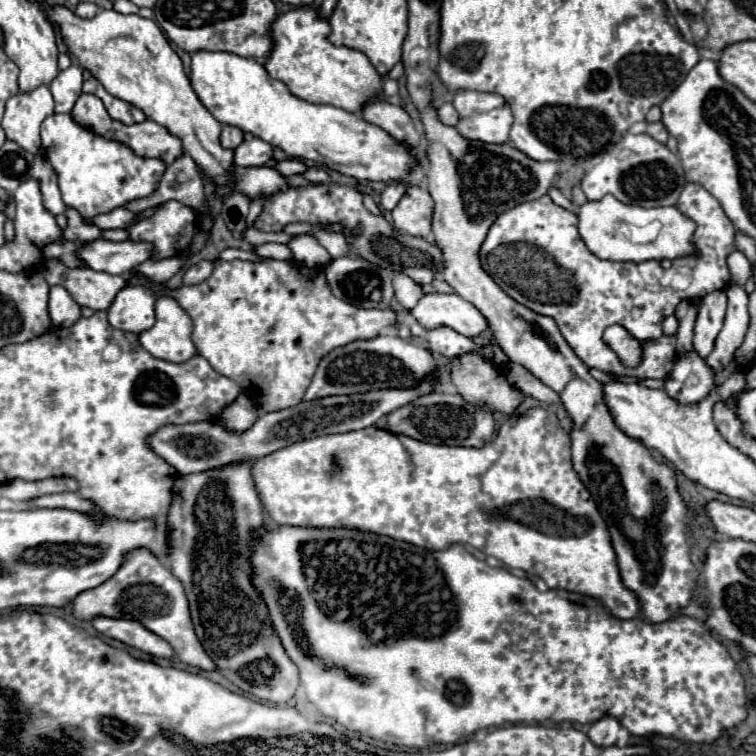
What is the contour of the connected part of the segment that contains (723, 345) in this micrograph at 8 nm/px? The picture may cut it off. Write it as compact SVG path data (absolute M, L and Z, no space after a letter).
M729 284L725 288L725 294L729 298L725 326L717 336L715 350L705 360L707 366L715 374L719 374L723 368L727 368L731 364L735 350L741 346L741 342L747 334L747 328L749 328L749 312L747 312L749 296L747 296L747 292L737 284Z

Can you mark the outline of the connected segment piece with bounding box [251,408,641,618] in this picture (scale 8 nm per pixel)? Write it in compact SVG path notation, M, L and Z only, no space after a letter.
M531 408L521 416L513 416L509 418L501 428L499 434L495 436L495 440L501 442L489 442L483 448L463 448L463 446L435 446L435 444L427 444L427 442L419 442L407 436L397 436L391 434L389 430L381 430L375 426L363 428L363 430L355 430L355 432L345 432L345 434L331 434L331 436L317 436L311 440L301 440L295 442L287 448L275 450L259 460L253 462L251 468L251 476L259 494L259 500L263 502L269 518L277 524L277 526L305 526L305 528L351 528L351 530L361 530L361 532L373 532L373 534L381 534L381 536L389 536L395 540L403 540L409 544L415 544L419 548L429 548L429 550L445 550L451 544L469 544L477 550L483 550L487 556L495 556L499 560L503 560L507 564L507 568L521 568L531 576L539 576L547 582L549 588L563 588L563 590L573 590L573 592L581 592L593 598L603 600L603 604L611 610L613 616L617 618L635 618L641 612L639 600L635 596L633 590L629 590L619 574L619 566L617 566L617 554L613 550L611 544L611 534L609 528L603 520L603 516L599 514L597 504L593 502L589 490L585 488L585 484L581 482L581 478L577 476L577 472L573 470L571 464L571 440L567 430L559 424L557 414L545 412L545 408Z

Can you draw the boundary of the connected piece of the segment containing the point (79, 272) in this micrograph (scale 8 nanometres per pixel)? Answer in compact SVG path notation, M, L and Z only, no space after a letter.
M49 260L49 264L43 268L43 274L51 286L59 284L67 288L81 306L93 310L107 310L113 304L117 292L127 286L125 276L113 276L91 268L71 270L57 260Z

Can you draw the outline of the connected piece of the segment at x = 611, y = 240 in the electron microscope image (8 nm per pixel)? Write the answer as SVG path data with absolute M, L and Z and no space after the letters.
M613 196L601 202L585 202L579 208L579 234L587 248L601 260L611 262L645 262L645 260L675 260L693 254L695 224L683 216L676 206L643 208L621 204Z

